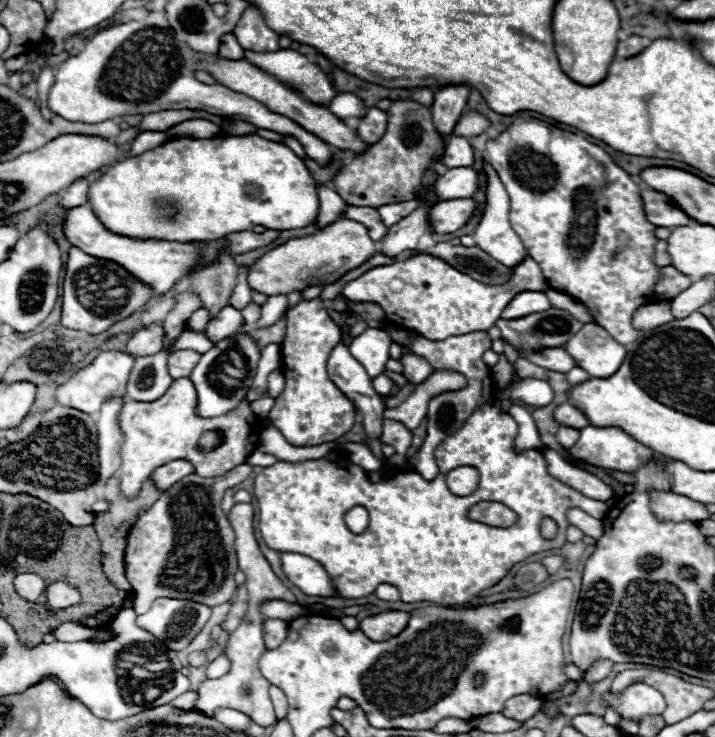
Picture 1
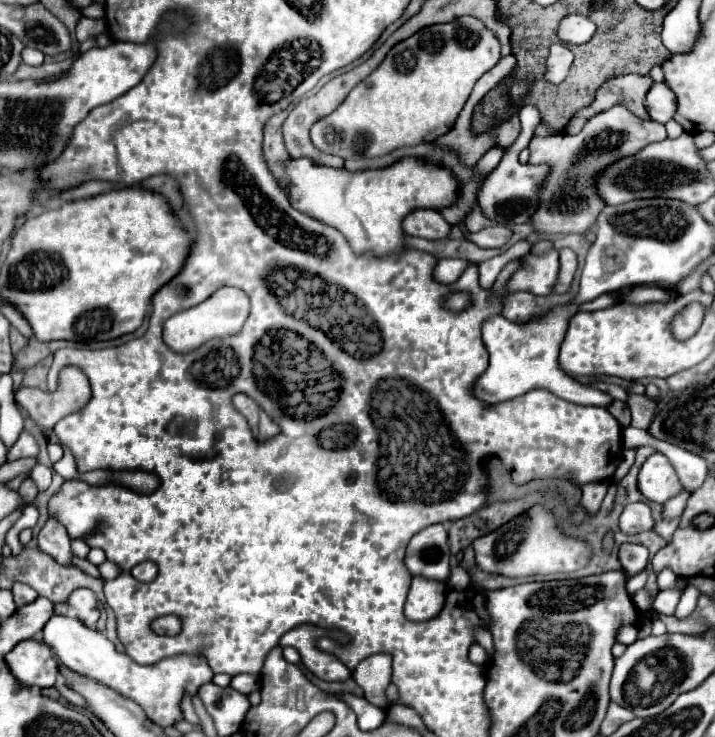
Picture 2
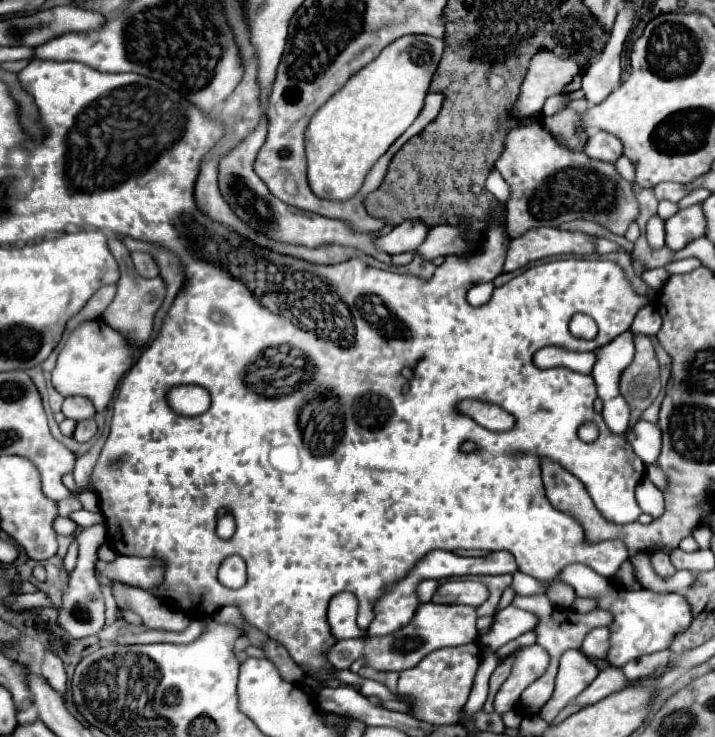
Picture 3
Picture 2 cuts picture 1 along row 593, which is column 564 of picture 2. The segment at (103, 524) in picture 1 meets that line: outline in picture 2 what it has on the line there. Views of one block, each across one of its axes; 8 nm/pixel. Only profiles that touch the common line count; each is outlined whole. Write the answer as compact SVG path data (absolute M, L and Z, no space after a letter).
M638 74L616 76L616 78L606 80L606 84L602 84L602 88L598 88L596 100L590 106L578 110L568 120L564 132L578 134L590 116L604 112L604 110L612 108L614 104L624 104L626 108L630 108L630 112L634 112L634 116L646 120L648 116L646 116L646 108L644 108L644 96L650 90L650 86L652 86L652 80L648 76L638 76Z

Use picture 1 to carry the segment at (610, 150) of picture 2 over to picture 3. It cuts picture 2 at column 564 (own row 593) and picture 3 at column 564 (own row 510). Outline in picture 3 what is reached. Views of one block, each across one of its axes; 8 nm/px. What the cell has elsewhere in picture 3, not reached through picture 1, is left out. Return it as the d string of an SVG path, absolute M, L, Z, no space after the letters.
M534 122L528 126L516 126L506 136L506 148L502 156L496 161L495 169L500 172L505 181L508 182L511 190L510 200L507 202L506 230L511 239L518 238L538 226L560 226L570 220L592 220L602 224L614 234L624 234L638 218L638 202L636 194L632 190L632 182L626 182L616 166L612 162L600 162L590 160L584 152L572 152L566 146L562 146L550 132L542 128L542 124Z

